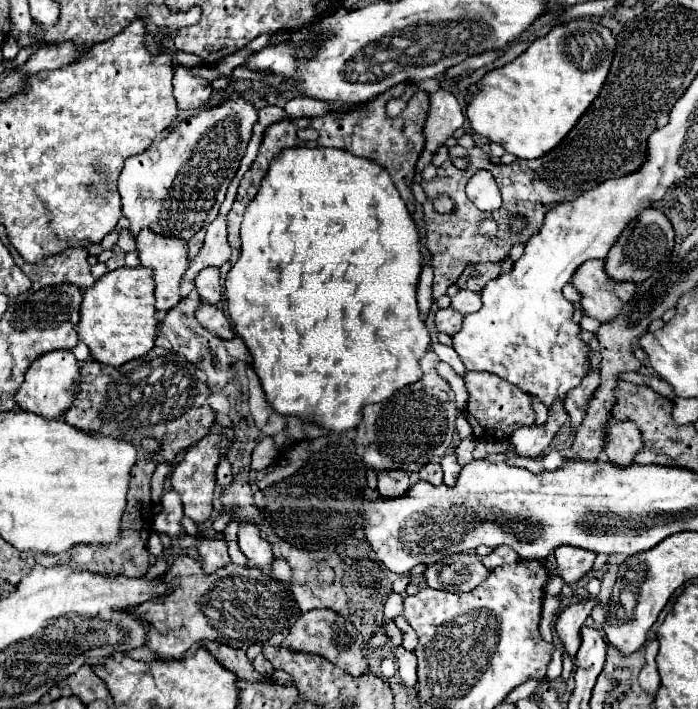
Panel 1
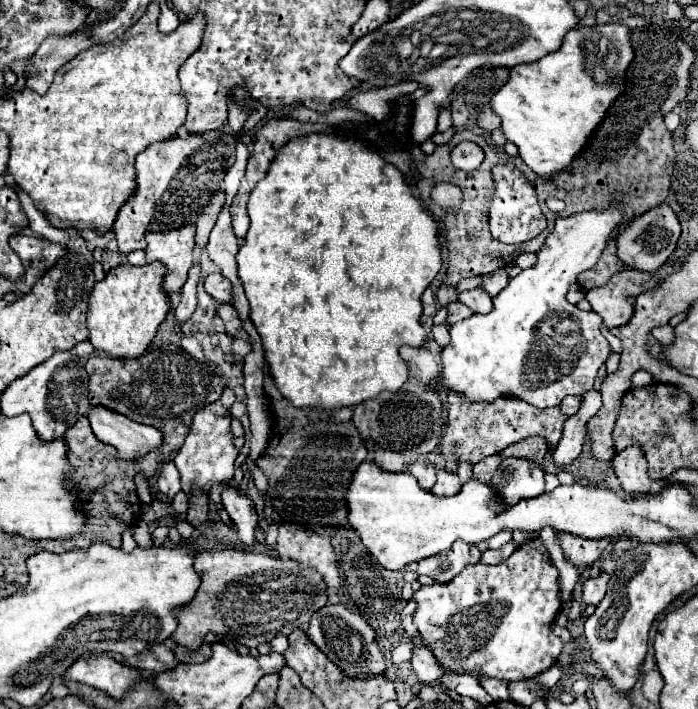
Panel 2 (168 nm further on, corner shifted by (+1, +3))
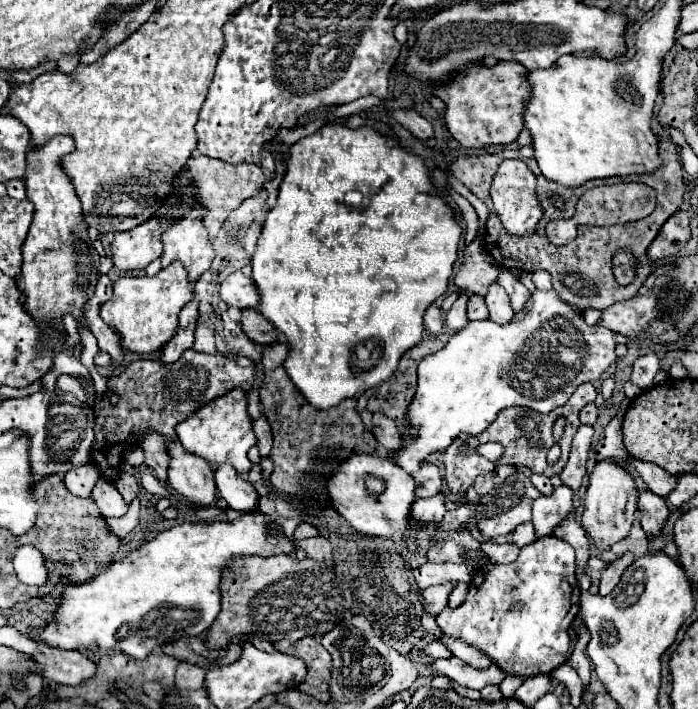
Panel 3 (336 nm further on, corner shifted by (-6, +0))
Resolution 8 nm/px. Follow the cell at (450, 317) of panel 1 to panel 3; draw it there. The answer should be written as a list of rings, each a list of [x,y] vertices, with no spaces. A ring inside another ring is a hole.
[[[471,295],[469,307],[467,307],[467,317],[469,317],[471,321],[475,321],[475,319],[487,319],[487,317],[489,317],[483,295]]]

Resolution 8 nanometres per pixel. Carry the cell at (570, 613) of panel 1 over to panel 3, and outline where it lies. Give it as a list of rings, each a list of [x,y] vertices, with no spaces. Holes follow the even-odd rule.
[[[625,553],[623,557],[619,557],[617,561],[613,561],[613,563],[609,563],[609,565],[607,565],[607,569],[605,569],[605,571],[603,571],[603,575],[601,575],[599,595],[607,595],[607,593],[611,593],[611,591],[615,589],[615,585],[619,583],[619,579],[621,579],[623,571],[629,567],[629,563],[631,563],[633,559],[635,559],[635,557],[633,557],[633,553]]]

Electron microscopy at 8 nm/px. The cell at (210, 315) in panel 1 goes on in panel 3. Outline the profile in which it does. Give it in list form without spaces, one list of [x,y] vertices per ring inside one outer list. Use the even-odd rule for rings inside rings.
[[[245,309],[241,315],[241,325],[245,335],[259,345],[271,345],[279,339],[273,323],[269,323],[257,309]]]

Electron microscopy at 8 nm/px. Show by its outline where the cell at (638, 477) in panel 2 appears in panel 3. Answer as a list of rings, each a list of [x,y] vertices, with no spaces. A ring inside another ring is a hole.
[[[643,491],[639,495],[639,511],[641,511],[641,527],[647,539],[659,537],[661,529],[669,519],[669,505],[663,497],[655,495],[653,491]]]

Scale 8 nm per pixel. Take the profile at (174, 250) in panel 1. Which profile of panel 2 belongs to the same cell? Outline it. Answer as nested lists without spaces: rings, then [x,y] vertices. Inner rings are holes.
[[[194,226],[170,232],[146,232],[146,244],[146,262],[158,260],[166,264],[164,292],[180,292],[194,260]]]

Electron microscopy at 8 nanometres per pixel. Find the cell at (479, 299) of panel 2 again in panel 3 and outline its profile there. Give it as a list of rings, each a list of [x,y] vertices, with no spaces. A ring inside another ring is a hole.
[[[491,283],[489,285],[489,291],[485,295],[485,301],[487,301],[487,307],[489,307],[489,319],[491,321],[495,321],[499,325],[511,321],[511,315],[515,311],[511,309],[509,295],[503,291],[503,287],[499,283]]]

